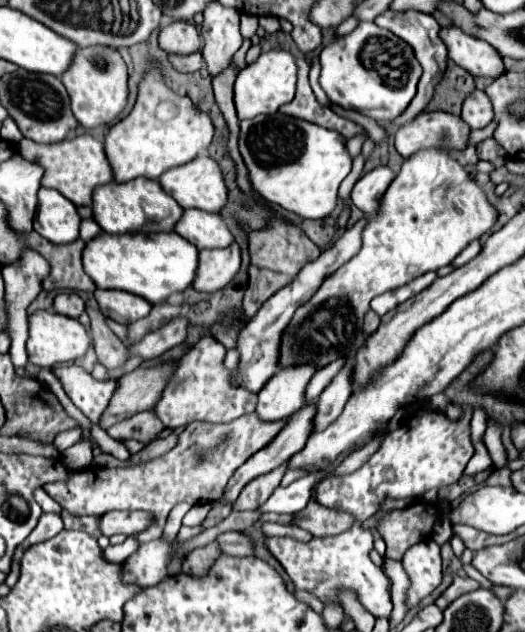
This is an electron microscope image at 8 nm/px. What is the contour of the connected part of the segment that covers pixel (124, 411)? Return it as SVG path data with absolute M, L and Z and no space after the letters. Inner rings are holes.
M174 360L160 364L152 370L136 368L116 378L116 392L112 394L112 400L104 410L104 416L100 416L98 426L106 430L108 426L118 424L118 420L126 420L136 412L152 410L152 406L158 402L162 394L166 380L172 374L172 364Z

